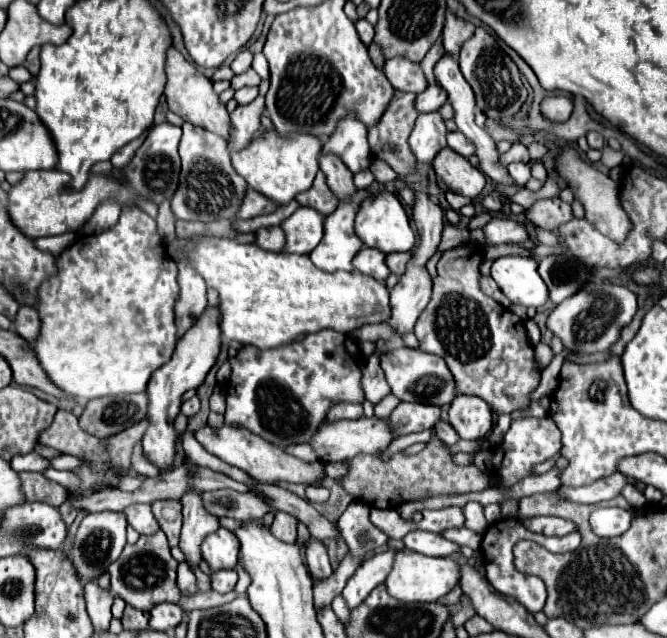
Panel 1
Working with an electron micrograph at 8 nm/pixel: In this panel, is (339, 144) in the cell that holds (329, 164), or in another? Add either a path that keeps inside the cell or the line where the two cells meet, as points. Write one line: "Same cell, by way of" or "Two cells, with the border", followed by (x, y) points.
Two cells, with the border (322, 153), (337, 154), (337, 157), (340, 157), (341, 161), (344, 162), (344, 164), (355, 174)

